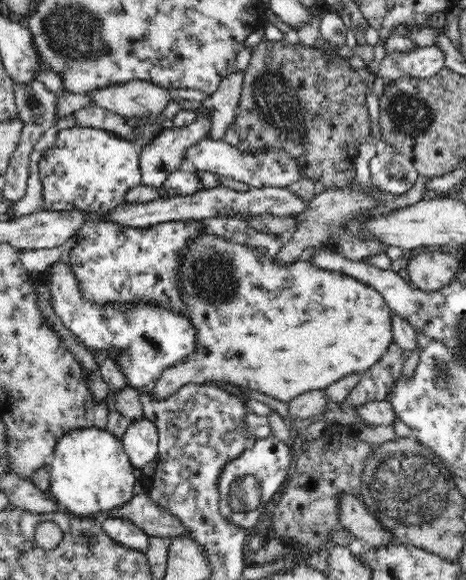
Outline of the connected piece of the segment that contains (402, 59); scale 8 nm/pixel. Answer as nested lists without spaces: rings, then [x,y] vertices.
[[[432,45],[413,49],[409,48],[407,54],[387,54],[382,57],[382,62],[377,67],[384,83],[395,81],[400,77],[425,78],[438,73],[445,66],[445,52]]]

